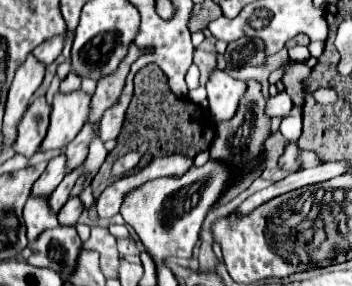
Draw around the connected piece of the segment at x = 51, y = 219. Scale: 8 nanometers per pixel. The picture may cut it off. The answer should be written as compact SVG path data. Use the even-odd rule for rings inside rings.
M32 195L24 205L24 223L28 231L28 239L36 239L44 229L56 227L58 219L52 215L52 209L48 207L48 195Z

